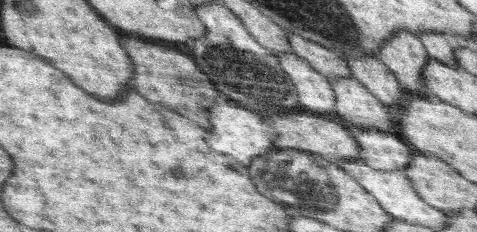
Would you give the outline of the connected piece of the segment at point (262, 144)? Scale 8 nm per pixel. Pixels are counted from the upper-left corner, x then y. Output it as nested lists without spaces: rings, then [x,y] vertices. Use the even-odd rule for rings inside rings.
[[[222,98],[209,110],[209,121],[213,124],[213,129],[209,130],[209,146],[221,154],[233,156],[241,164],[249,164],[255,156],[261,156],[274,148],[273,142],[277,138],[277,129],[268,120],[255,114],[247,108],[243,108],[233,101]]]

